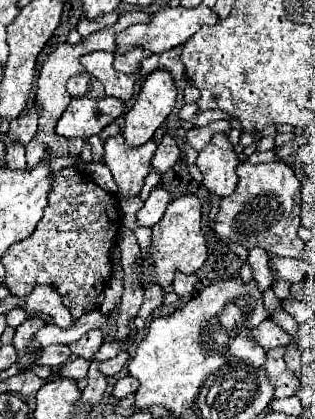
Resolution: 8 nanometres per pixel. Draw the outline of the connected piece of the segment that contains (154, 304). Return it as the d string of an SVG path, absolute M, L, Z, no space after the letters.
M147 284L147 286L145 286L145 298L143 298L143 304L141 304L141 308L139 308L139 314L137 314L137 318L135 318L137 330L143 330L147 316L149 316L155 308L159 308L159 306L163 304L163 294L165 294L165 292L163 292L163 288L161 288L159 284Z

